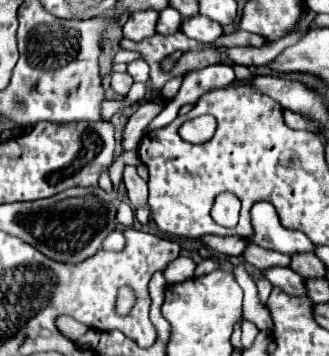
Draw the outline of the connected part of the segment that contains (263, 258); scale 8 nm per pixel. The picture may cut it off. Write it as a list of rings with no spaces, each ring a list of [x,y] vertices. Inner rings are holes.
[[[248,244],[240,256],[242,256],[244,262],[252,264],[258,270],[264,270],[264,268],[270,268],[270,266],[288,266],[290,264],[290,256],[266,250],[266,248],[256,246],[256,244]]]

